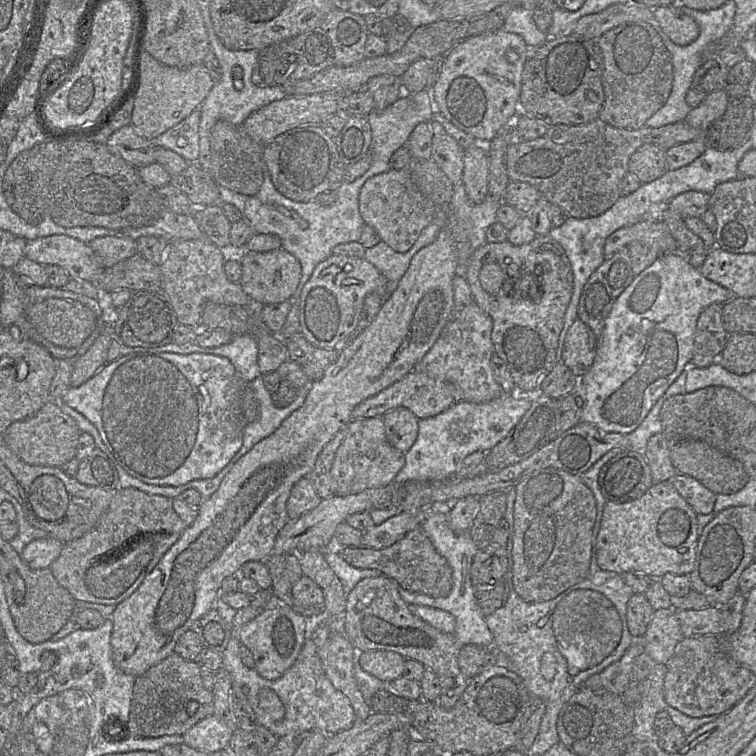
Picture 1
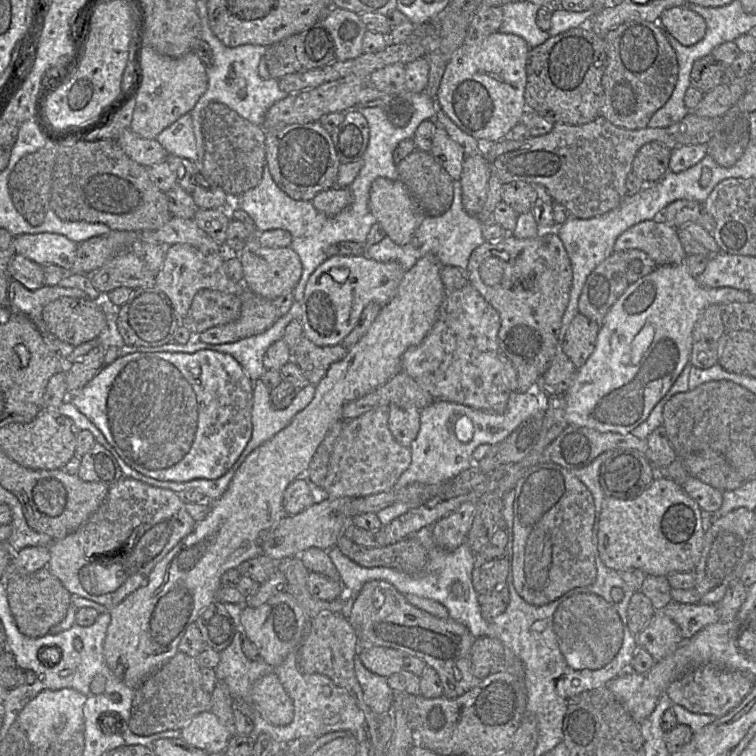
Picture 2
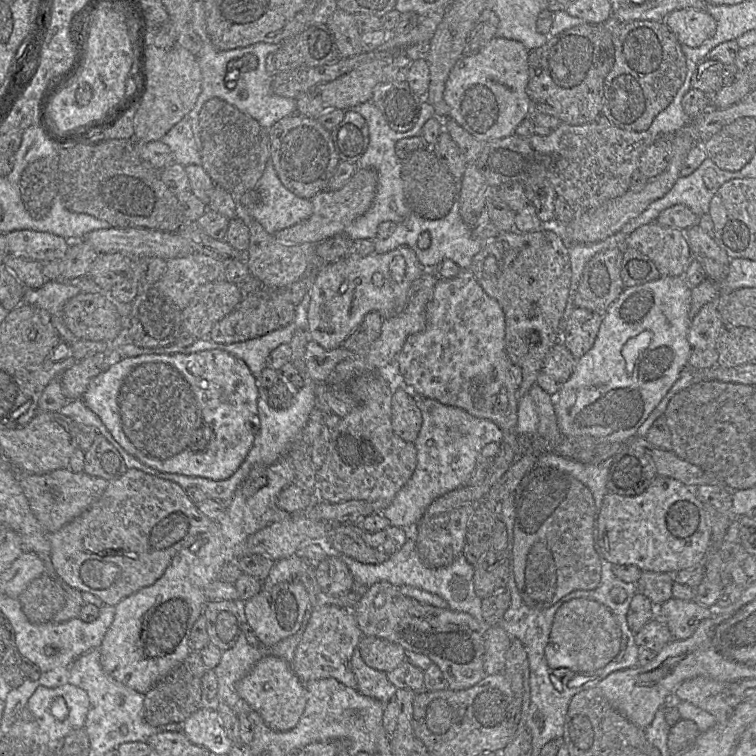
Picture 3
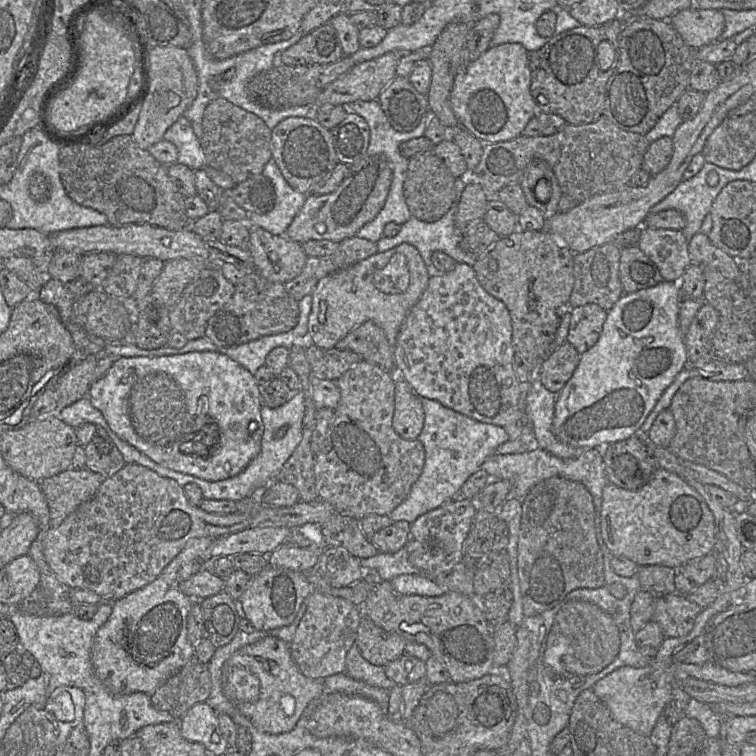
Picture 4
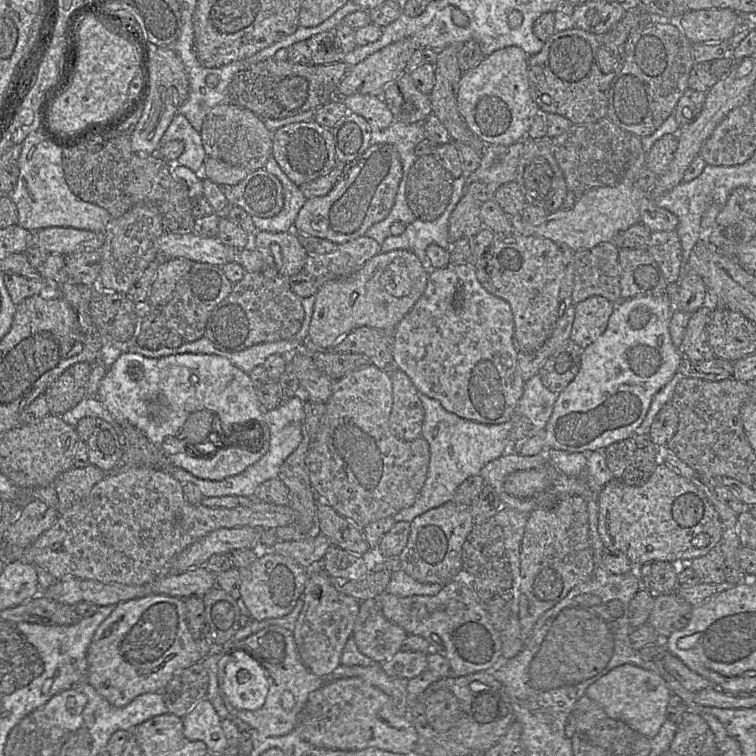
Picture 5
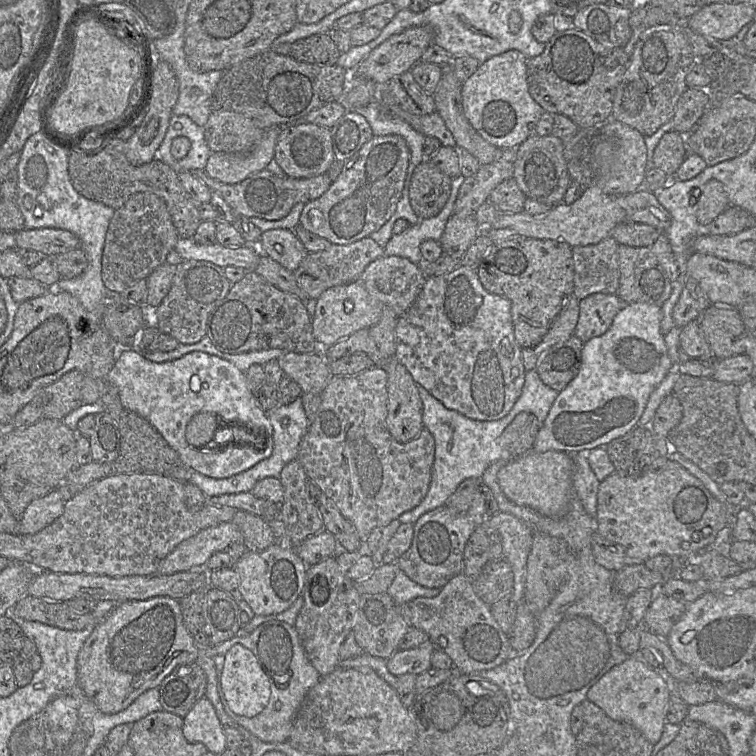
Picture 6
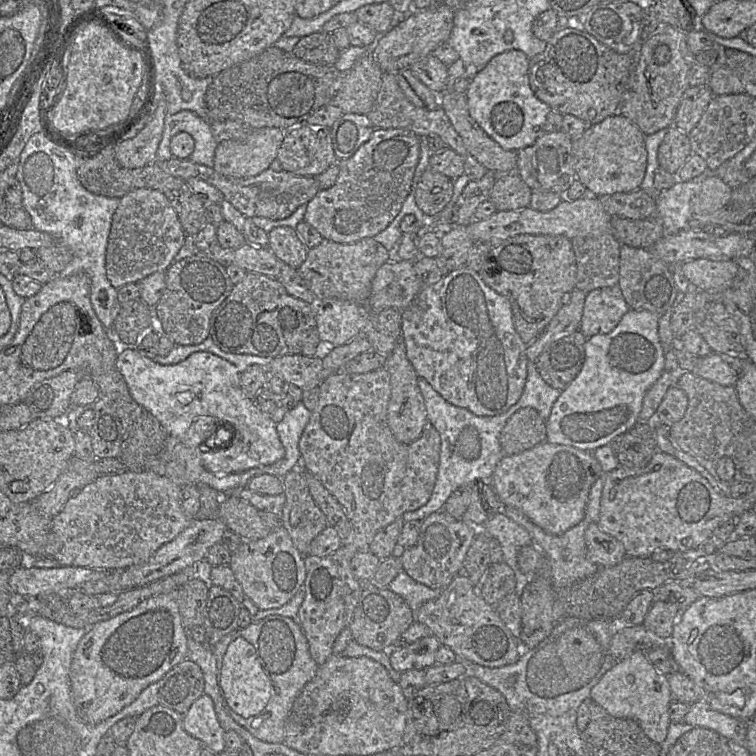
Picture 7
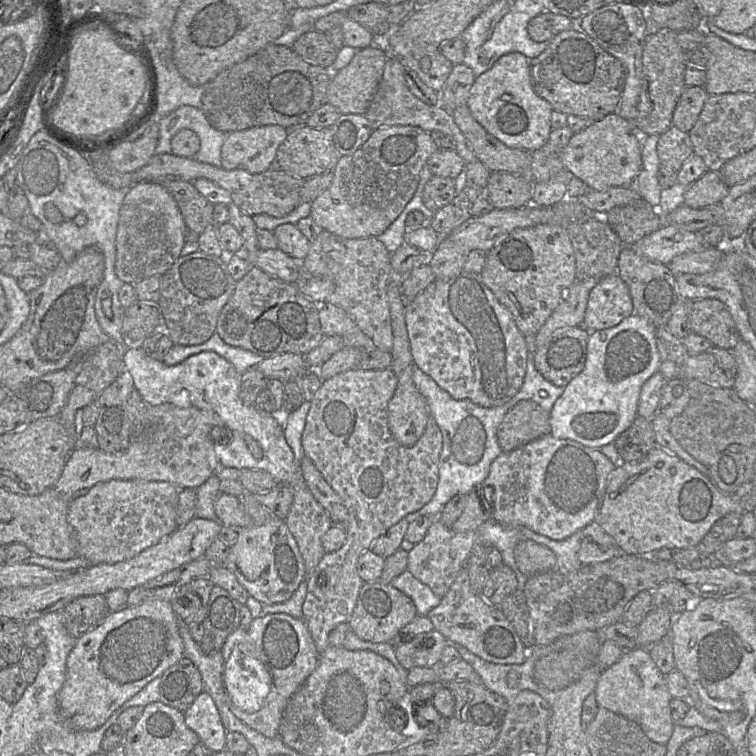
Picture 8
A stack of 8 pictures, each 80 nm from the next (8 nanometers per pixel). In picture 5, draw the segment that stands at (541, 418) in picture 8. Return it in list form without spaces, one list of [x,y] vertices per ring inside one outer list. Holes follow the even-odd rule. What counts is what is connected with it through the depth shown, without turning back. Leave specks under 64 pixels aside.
[[[534,375],[524,384],[524,392],[520,398],[512,418],[502,424],[485,424],[459,417],[447,411],[438,400],[420,393],[424,407],[424,423],[421,436],[430,447],[430,462],[425,483],[415,502],[393,516],[396,522],[411,523],[417,516],[437,508],[454,496],[459,485],[468,477],[480,474],[481,469],[506,452],[516,452],[523,442],[535,431],[542,431],[554,408],[558,394],[547,389],[540,376]]]

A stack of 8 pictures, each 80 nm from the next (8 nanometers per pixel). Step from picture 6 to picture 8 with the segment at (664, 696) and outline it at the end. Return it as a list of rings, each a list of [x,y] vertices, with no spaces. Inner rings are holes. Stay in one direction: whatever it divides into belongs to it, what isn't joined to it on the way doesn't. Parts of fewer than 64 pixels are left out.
[[[648,648],[625,651],[616,663],[602,672],[594,694],[598,706],[635,721],[652,741],[666,744],[671,738],[675,726],[670,710],[672,697],[666,675],[651,658]]]

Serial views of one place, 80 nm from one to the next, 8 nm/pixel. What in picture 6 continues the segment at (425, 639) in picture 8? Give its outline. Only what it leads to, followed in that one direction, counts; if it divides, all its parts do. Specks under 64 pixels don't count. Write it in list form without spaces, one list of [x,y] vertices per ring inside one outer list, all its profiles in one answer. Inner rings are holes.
[[[429,639],[415,648],[398,649],[387,659],[387,668],[395,676],[407,673],[419,675],[432,667],[431,656],[434,651]]]

